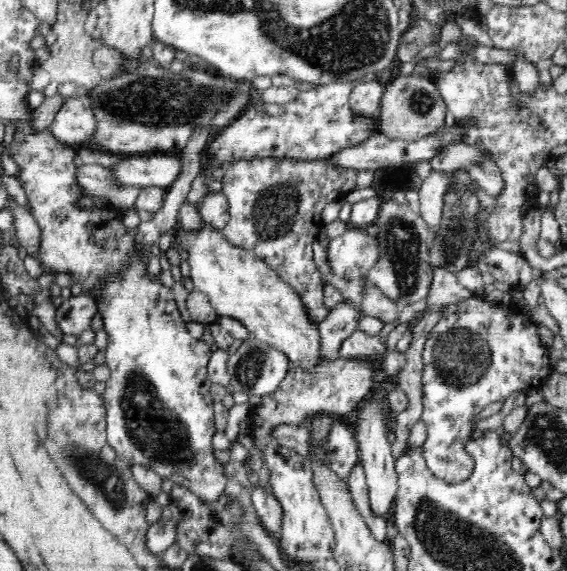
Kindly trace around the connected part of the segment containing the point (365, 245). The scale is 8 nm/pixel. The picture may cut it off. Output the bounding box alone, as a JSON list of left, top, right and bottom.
[327,229,378,280]

